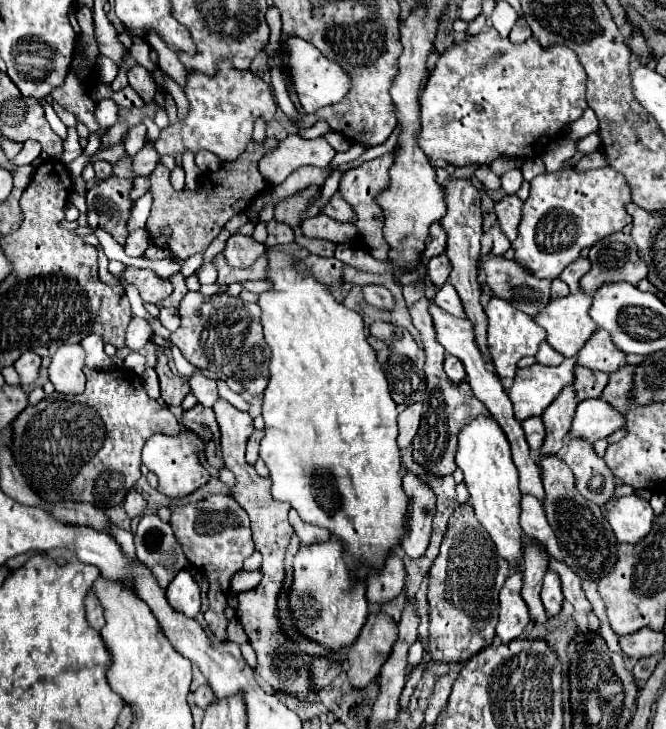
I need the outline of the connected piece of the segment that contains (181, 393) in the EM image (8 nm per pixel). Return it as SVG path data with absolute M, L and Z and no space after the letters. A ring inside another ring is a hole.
M157 349L157 365L155 365L155 373L159 377L159 385L161 385L161 397L163 401L171 407L171 405L181 405L181 401L187 397L189 383L183 377L177 377L169 371L167 365L167 355L163 349Z

